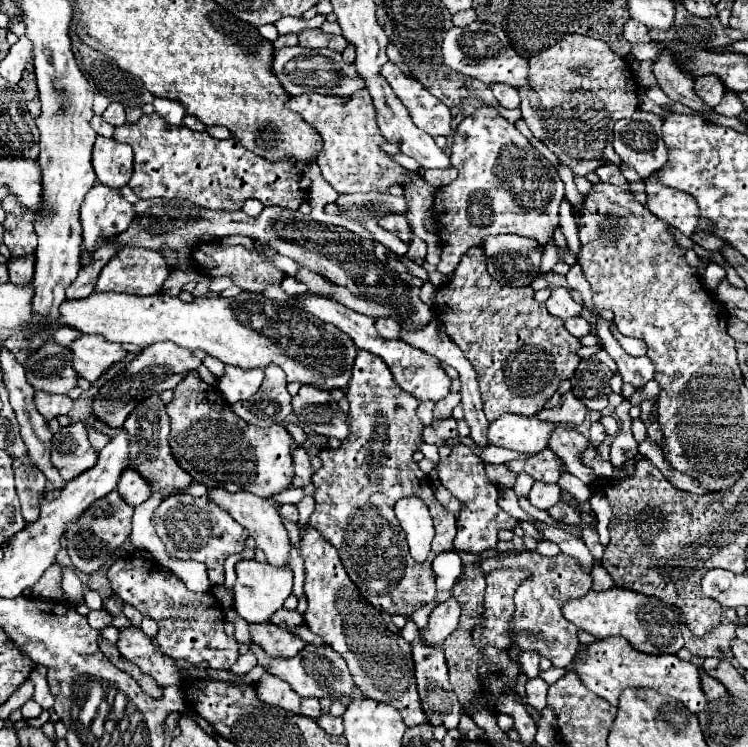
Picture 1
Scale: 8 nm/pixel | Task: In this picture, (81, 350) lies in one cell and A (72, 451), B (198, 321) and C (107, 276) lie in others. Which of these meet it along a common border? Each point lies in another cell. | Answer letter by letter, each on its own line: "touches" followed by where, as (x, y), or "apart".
A: apart
B: touches (103, 338)
C: apart

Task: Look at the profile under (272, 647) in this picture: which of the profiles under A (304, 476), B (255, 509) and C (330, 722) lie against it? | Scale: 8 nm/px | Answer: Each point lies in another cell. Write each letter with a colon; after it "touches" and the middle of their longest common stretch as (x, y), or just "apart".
A: apart
B: apart
C: apart

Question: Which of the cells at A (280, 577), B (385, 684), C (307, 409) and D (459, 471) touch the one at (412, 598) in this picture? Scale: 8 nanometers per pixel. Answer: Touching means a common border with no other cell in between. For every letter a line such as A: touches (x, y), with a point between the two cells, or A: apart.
A: apart
B: touches (344, 567)
C: touches (349, 429)
D: touches (455, 534)

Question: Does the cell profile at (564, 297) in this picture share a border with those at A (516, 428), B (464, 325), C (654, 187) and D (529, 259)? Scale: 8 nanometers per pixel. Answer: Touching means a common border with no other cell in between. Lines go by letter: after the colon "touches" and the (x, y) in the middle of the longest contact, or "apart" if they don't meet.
A: apart
B: touches (551, 314)
C: apart
D: apart

